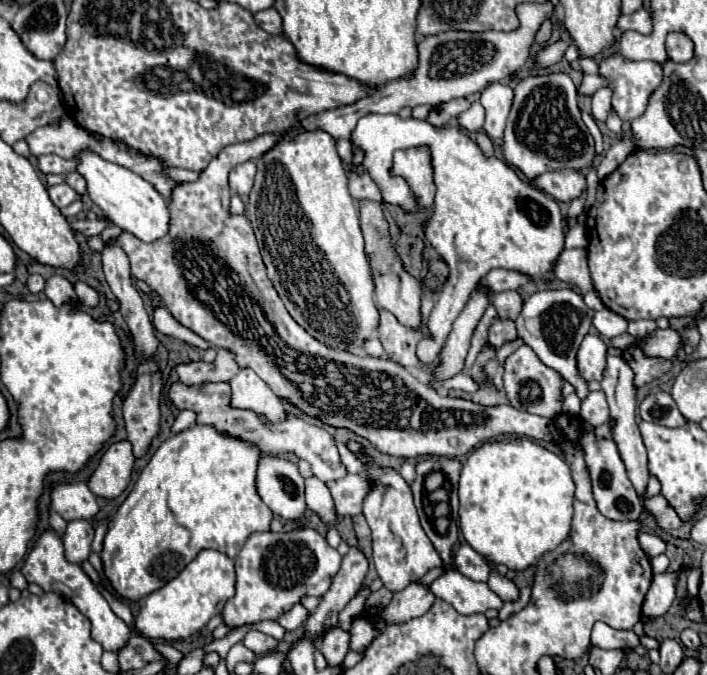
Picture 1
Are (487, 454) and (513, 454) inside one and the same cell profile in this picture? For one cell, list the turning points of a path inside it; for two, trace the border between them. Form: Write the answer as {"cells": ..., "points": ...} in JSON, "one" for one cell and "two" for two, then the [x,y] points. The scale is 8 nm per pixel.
{"cells":"one","points":[[500,452]]}

